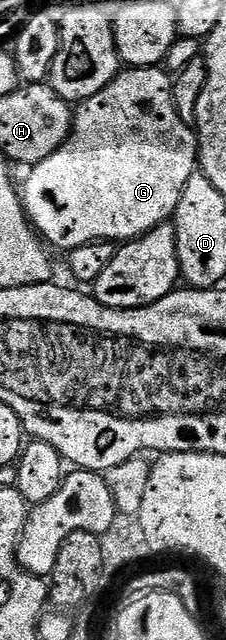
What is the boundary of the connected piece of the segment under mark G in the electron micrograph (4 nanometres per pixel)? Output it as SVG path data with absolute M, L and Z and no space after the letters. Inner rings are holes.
M160 66L125 69L116 75L102 91L95 93L95 97L85 100L76 108L73 116L73 127L69 131L65 144L59 149L55 149L55 153L51 153L51 157L32 164L30 171L33 172L26 177L25 187L23 183L25 213L29 216L30 223L33 224L42 240L50 248L58 247L62 253L71 252L76 247L82 247L88 243L112 241L121 245L130 239L138 239L140 235L146 235L161 223L168 223L172 220L175 209L179 205L179 197L183 197L183 185L187 185L187 181L198 170L198 167L197 136L194 128L190 124L184 123L175 109L173 79L170 72Z

